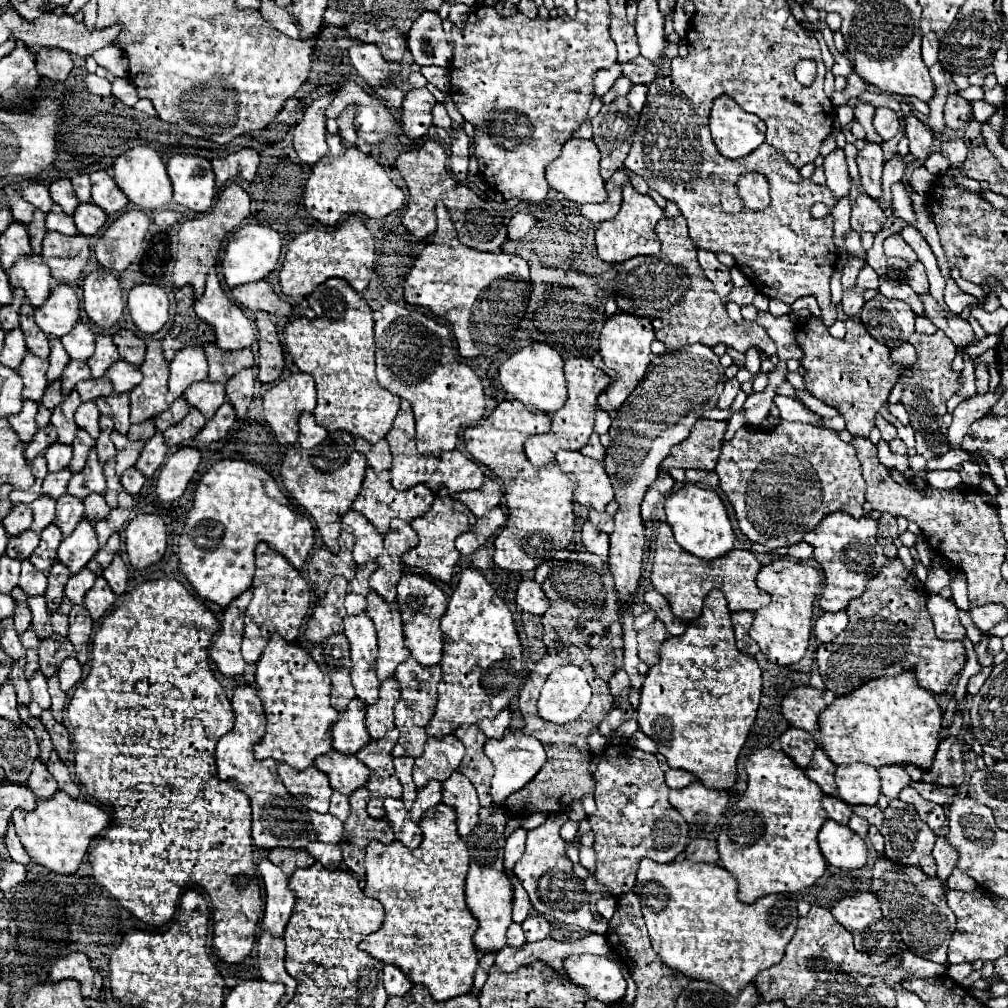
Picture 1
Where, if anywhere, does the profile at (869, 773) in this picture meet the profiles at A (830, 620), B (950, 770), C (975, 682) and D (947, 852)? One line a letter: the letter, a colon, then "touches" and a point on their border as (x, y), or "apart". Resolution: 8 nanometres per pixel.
A: apart
B: apart
C: apart
D: apart

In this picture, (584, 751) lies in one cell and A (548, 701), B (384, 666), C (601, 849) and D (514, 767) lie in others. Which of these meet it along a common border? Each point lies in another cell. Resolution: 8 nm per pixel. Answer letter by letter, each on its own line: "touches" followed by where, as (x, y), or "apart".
A: touches (543, 686)
B: apart
C: touches (594, 783)
D: touches (538, 770)

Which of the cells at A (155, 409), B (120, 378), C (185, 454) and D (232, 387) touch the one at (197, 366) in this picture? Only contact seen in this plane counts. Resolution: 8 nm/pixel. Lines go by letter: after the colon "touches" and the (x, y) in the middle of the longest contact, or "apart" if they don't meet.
A: touches (167, 385)
B: apart
C: apart
D: apart

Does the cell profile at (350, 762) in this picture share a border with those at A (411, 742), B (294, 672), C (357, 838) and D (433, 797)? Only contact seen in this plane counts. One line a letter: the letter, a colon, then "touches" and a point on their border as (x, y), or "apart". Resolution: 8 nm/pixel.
A: apart
B: touches (322, 754)
C: touches (357, 788)
D: apart

